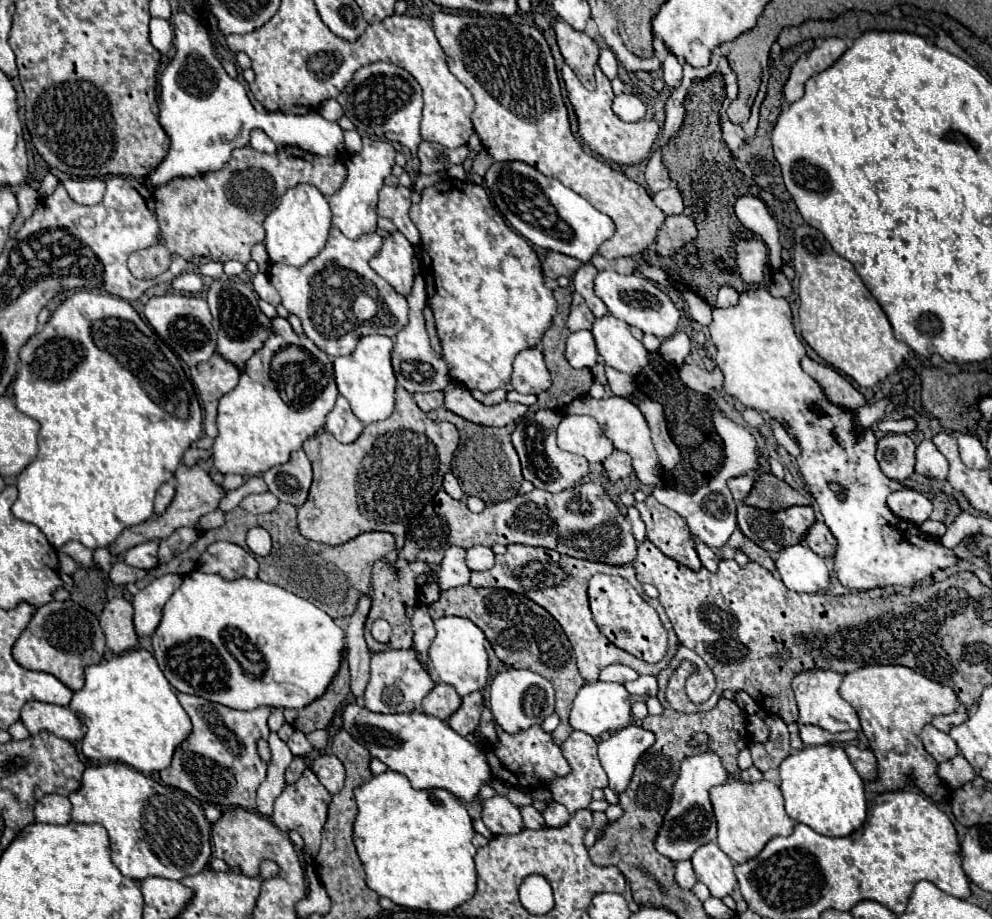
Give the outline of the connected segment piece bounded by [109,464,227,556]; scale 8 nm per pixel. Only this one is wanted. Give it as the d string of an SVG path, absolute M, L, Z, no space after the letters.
M181 464L181 466L177 468L177 472L175 472L175 480L177 480L177 494L175 494L173 502L169 504L169 508L165 510L165 514L157 516L155 520L151 518L151 520L147 520L147 522L143 522L143 524L125 528L125 532L121 532L121 536L117 538L117 542L113 542L113 544L109 546L115 556L119 556L121 552L125 552L125 550L129 550L129 548L133 548L133 546L137 546L137 544L141 544L141 542L147 542L147 540L153 540L153 538L167 538L169 534L173 534L173 532L175 532L177 528L181 528L181 526L193 528L193 526L197 524L197 520L199 520L203 514L217 510L221 498L227 494L227 490L225 490L221 484L213 482L213 480L209 478L209 474L207 474L203 468L199 468L199 466L193 466L193 468L189 470L187 466Z

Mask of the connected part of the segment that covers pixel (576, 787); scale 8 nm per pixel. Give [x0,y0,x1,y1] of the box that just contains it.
[547,732,607,814]

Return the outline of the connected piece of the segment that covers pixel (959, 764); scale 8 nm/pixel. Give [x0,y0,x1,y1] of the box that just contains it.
[939,754,975,788]

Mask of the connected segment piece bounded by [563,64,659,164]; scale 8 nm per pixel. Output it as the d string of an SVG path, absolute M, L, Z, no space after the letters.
M565 64L563 66L563 80L565 80L565 88L567 88L567 96L575 108L577 120L579 120L579 134L583 136L583 140L589 144L589 148L593 152L597 152L599 156L603 156L605 160L613 160L617 164L639 164L641 160L645 160L651 152L651 146L659 134L659 126L653 120L641 120L635 124L627 124L621 122L613 110L611 110L611 98L613 98L613 90L611 90L611 80L599 70L595 72L597 78L597 88L593 92L589 92L575 76L575 72Z

